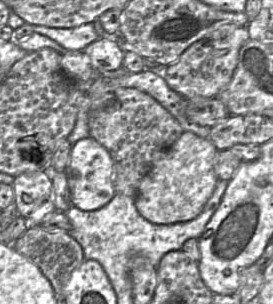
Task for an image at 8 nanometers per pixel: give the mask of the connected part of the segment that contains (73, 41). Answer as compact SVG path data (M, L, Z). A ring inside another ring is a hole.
M86 23L73 28L50 28L33 25L33 30L54 40L68 51L84 51L87 46L100 38L93 23Z

